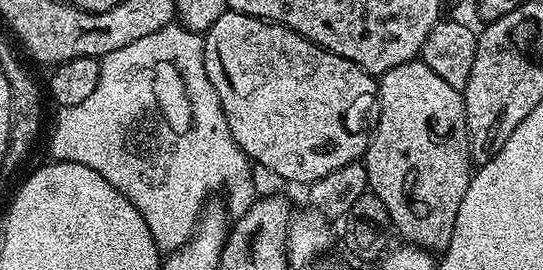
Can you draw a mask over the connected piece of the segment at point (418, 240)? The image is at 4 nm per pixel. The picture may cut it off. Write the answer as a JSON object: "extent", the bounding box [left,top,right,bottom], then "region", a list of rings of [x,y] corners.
{"extent":[362,61,474,253],"region":[[[423,61],[394,65],[394,69],[379,76],[378,86],[380,112],[368,150],[362,156],[368,186],[380,198],[382,205],[386,205],[395,234],[397,231],[405,244],[443,253],[450,245],[454,221],[458,221],[458,205],[462,205],[462,197],[466,197],[466,189],[474,174],[463,94],[446,85],[446,81],[442,81],[442,77],[438,77],[438,73]]]}

